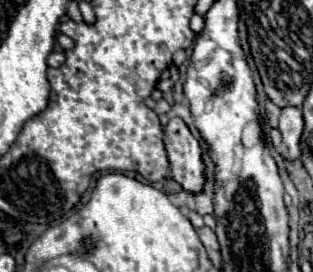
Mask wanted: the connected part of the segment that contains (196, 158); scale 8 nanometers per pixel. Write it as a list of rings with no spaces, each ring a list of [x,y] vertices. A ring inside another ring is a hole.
[[[170,118],[164,128],[164,144],[170,160],[170,172],[188,192],[200,192],[204,186],[204,162],[198,140],[192,136],[182,118]]]

